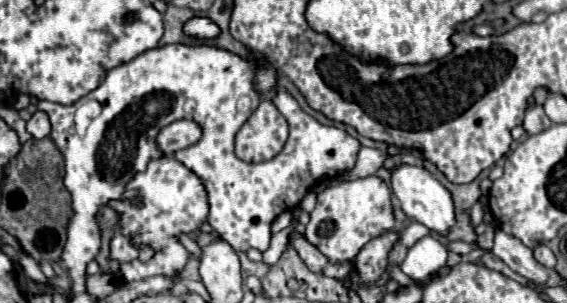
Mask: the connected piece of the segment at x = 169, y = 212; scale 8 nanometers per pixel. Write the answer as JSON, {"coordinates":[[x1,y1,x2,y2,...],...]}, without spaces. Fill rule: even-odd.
{"coordinates":[[162,155,160,159,150,159,146,171,136,173,132,181,128,181,122,199,108,201,108,207,112,207,120,215,120,233,128,237,136,249,140,245,154,249,154,257,144,263,144,277,178,275,190,257,178,235,198,231,208,217,208,197,204,181,178,159,168,155],[136,199,140,199,142,205,136,205]]}

